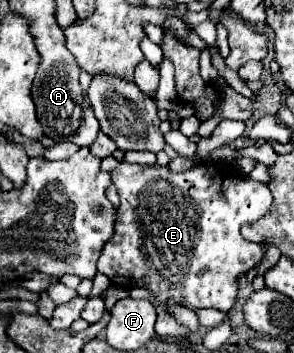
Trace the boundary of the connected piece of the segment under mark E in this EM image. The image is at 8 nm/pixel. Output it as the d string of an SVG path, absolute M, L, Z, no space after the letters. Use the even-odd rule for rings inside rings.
M120 163L120 167L112 171L112 183L120 195L120 209L114 235L98 259L98 271L108 275L114 285L150 289L164 305L168 297L174 297L176 303L190 309L212 307L218 311L228 311L234 305L238 293L236 279L256 267L264 257L264 247L246 241L240 235L240 227L244 223L258 221L268 213L272 207L270 189L264 183L246 179L230 163L202 163L200 167L196 165L194 169L182 173L172 173L168 167L158 165L146 167ZM180 201L182 213L174 213Z

